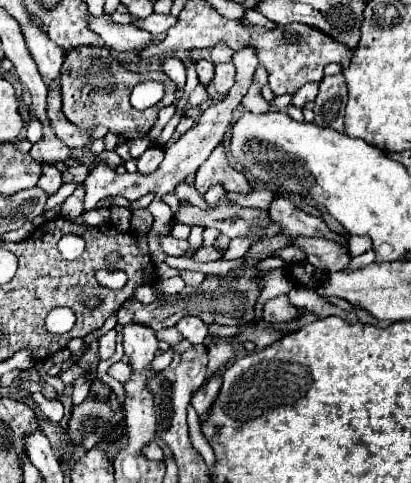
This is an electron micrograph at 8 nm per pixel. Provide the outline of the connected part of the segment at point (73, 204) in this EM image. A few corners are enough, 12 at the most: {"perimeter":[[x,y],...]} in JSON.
{"perimeter":[[76,189],[64,203],[66,217],[84,212],[84,189]]}

